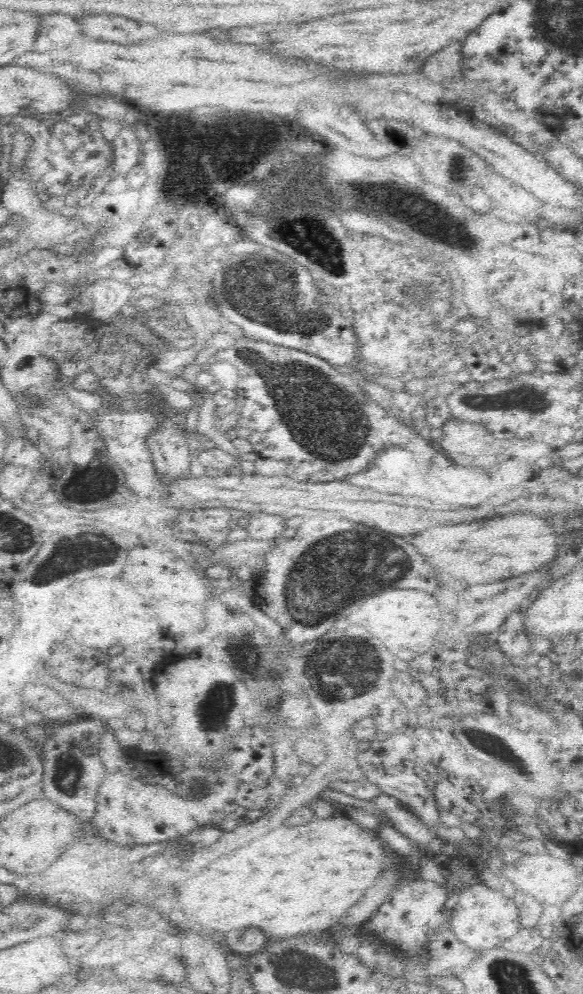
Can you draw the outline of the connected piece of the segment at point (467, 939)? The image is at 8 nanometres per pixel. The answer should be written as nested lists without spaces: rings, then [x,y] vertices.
[[[464,885],[458,908],[452,909],[454,916],[449,923],[449,926],[452,926],[451,931],[459,942],[473,952],[500,947],[522,928],[520,914],[513,899],[486,885]]]

